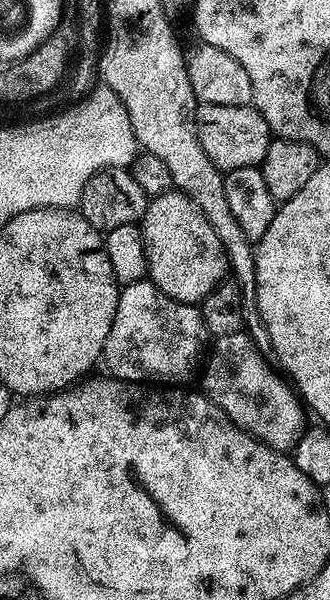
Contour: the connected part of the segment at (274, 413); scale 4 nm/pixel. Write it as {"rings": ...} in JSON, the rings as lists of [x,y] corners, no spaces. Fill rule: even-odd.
{"rings":[[[250,334],[220,335],[214,343],[201,371],[202,390],[207,398],[215,402],[243,431],[277,452],[290,452],[309,426],[308,412],[294,386],[276,370],[270,358],[267,360],[263,356],[264,352]]]}

